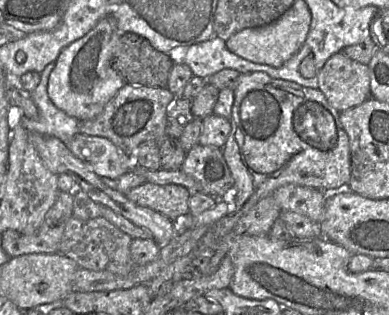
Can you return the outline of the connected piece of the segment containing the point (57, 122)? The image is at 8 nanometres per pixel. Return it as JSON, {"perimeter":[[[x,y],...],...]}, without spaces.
{"perimeter":[[[48,64],[45,67],[40,73],[39,84],[30,92],[31,98],[39,111],[38,117],[30,119],[22,115],[20,124],[28,132],[53,136],[67,144],[80,132],[79,125],[81,121],[57,108],[49,98],[47,85],[53,67],[54,64]]]}

